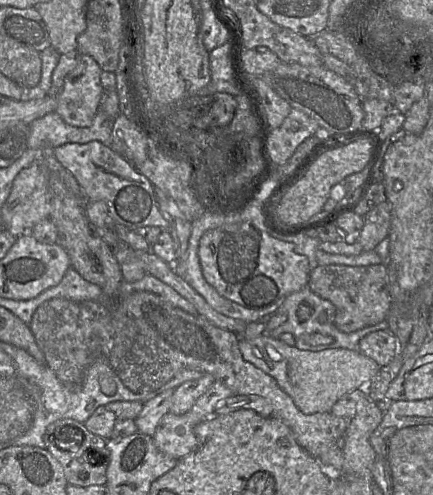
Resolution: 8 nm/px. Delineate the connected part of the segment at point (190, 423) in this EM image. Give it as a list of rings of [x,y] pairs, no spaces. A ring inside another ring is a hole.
[[[169,411],[156,428],[153,437],[156,447],[177,460],[187,456],[197,444],[194,428],[201,421],[202,416],[191,411],[182,415]]]

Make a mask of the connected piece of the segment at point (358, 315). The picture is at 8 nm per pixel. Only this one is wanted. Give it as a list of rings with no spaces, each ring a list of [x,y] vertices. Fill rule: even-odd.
[[[384,263],[368,266],[317,265],[310,272],[308,286],[335,306],[334,325],[344,333],[355,332],[386,320],[391,307],[388,272]]]

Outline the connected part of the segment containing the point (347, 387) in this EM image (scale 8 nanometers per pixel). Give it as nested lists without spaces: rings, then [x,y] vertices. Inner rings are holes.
[[[266,335],[240,338],[239,348],[243,358],[272,376],[304,414],[331,412],[341,397],[358,388],[365,388],[381,368],[358,349],[300,350]]]

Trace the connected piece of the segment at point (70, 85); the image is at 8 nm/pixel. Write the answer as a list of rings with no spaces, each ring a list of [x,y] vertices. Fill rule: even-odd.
[[[83,54],[78,65],[66,76],[63,88],[57,96],[55,110],[66,124],[76,128],[91,126],[104,97],[100,79],[102,71],[92,56]]]

